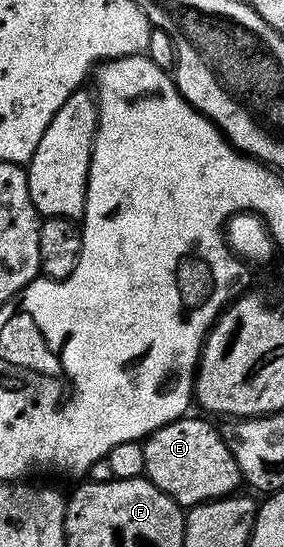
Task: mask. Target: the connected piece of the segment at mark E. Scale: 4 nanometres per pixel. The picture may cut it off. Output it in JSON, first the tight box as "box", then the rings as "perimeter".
{"box":[145,414,243,508],"perimeter":[[[187,414],[181,420],[165,424],[145,437],[145,479],[151,480],[182,508],[191,508],[217,497],[233,496],[243,487],[242,471],[227,444],[225,435],[217,432],[206,420]]]}

